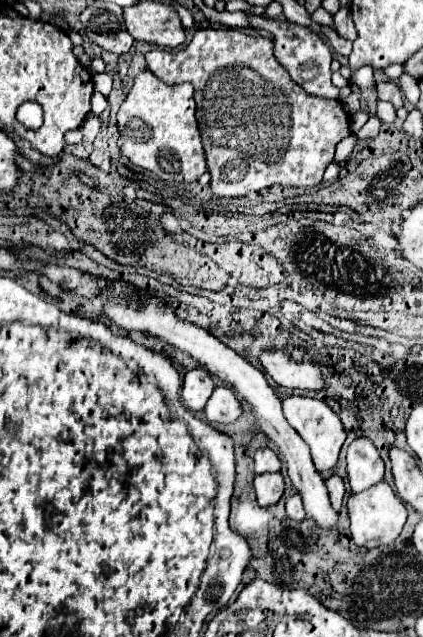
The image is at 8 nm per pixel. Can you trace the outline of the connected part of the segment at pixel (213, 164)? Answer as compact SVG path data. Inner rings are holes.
M201 28L195 32L187 48L151 50L145 58L147 68L165 84L191 82L195 86L199 114L203 112L205 92L205 116L199 116L203 118L199 120L199 132L207 154L211 190L219 198L247 196L249 192L259 192L275 184L297 188L315 186L323 180L323 172L333 160L335 146L351 134L349 114L343 110L343 104L339 100L311 96L293 82L289 72L277 62L273 54L273 38L269 36L253 36L241 30Z

